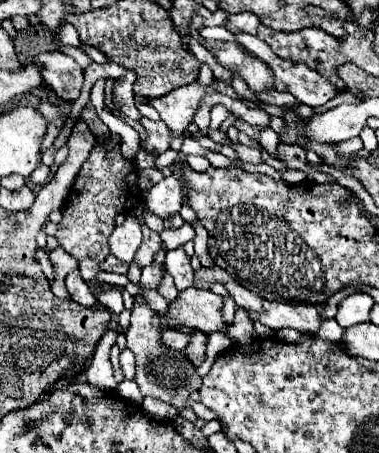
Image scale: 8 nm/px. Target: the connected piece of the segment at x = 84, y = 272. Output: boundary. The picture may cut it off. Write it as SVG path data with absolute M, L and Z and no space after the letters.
M83 259L83 261L79 261L79 273L81 273L81 277L85 281L93 281L99 271L101 269L99 269L99 263L95 259Z

